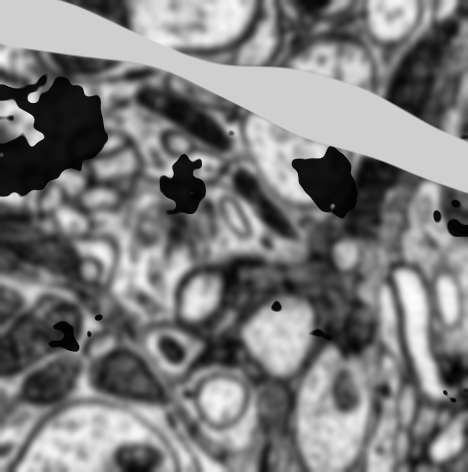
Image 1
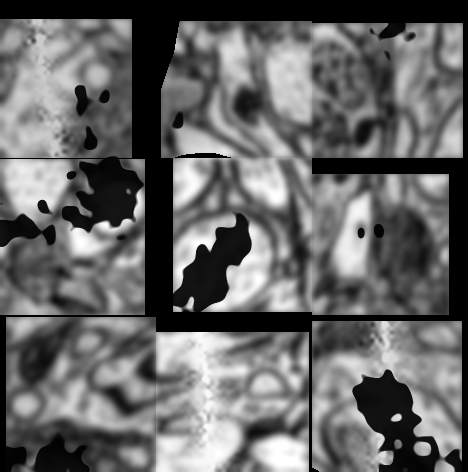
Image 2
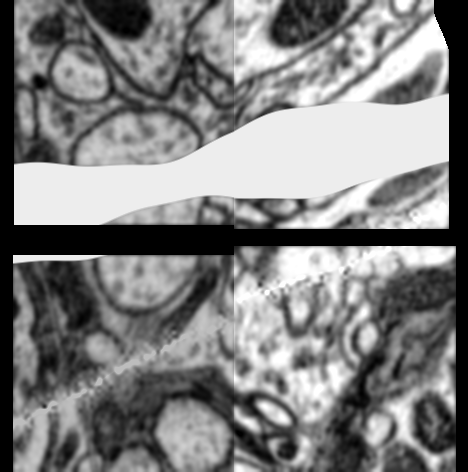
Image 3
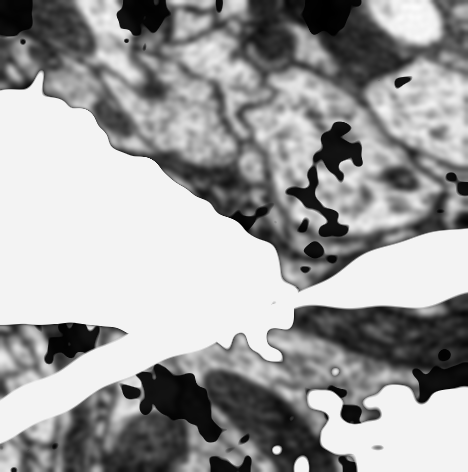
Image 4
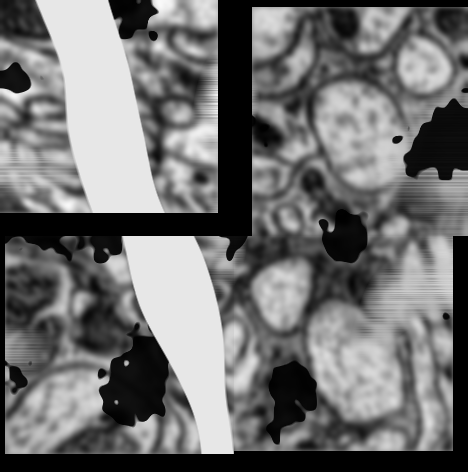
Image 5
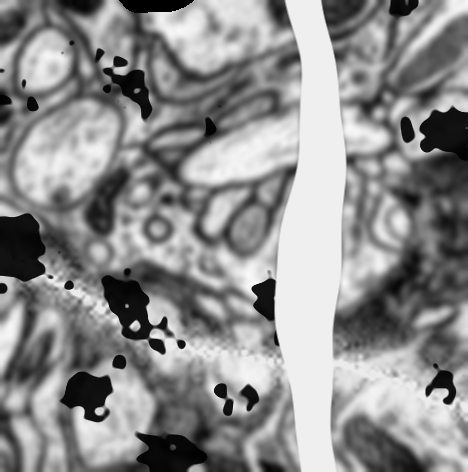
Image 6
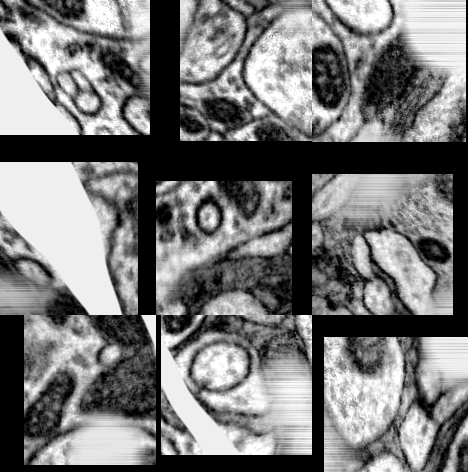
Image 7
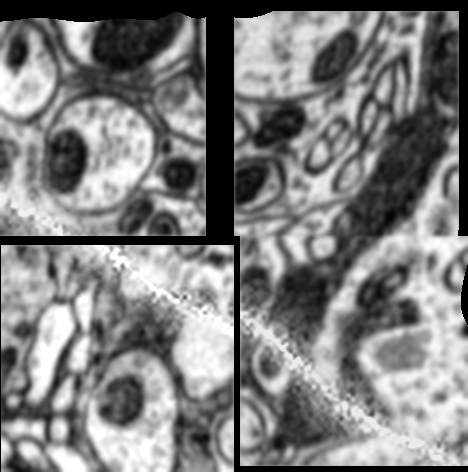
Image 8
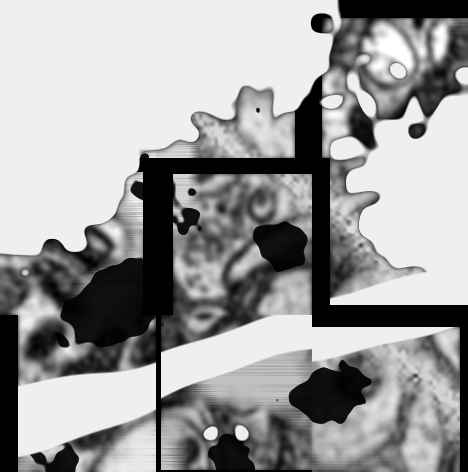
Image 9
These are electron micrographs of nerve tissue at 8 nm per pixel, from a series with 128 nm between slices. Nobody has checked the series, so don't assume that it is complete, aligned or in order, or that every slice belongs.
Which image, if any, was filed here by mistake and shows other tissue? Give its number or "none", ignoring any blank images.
4

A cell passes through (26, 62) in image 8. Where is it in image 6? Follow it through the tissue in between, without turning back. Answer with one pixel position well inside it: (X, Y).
(47, 61)

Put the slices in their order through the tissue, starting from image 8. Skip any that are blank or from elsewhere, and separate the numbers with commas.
8, 7, 9, 1, 5, 3, 6, 2

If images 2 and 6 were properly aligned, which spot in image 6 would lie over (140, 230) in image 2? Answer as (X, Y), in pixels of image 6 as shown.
(276, 403)

